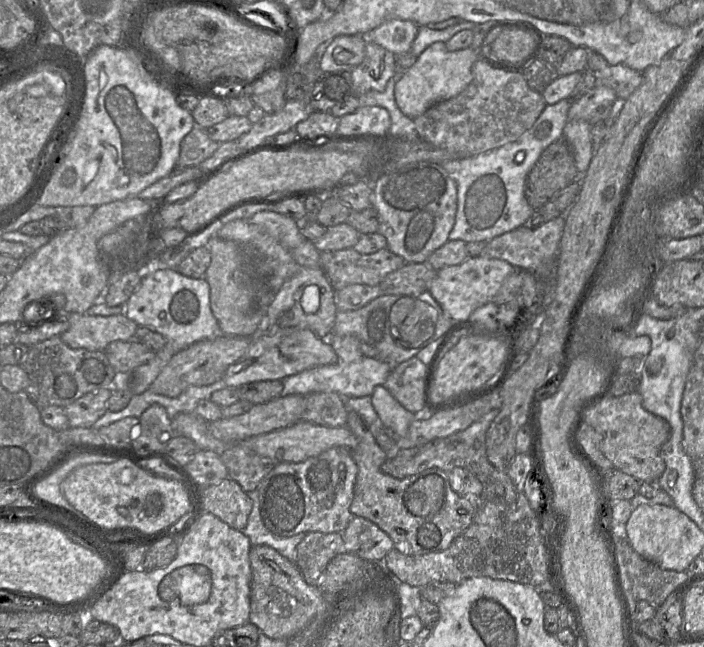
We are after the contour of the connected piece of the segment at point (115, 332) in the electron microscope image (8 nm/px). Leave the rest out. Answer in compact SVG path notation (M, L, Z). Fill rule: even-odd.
M124 313L111 316L67 314L69 329L60 335L73 349L103 351L111 342L132 340L138 325Z

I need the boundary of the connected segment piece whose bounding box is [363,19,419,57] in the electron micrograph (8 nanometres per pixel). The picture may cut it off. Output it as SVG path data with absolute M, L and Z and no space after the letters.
M392 19L363 36L397 57L410 51L418 30L419 26L409 20Z

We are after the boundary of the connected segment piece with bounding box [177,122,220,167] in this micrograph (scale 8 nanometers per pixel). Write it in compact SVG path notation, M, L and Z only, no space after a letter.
M195 122L192 131L181 142L177 166L198 166L215 153L220 144L209 138L207 129Z

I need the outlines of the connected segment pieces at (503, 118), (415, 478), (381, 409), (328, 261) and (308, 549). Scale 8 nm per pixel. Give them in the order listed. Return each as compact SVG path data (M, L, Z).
M479 57L472 65L472 75L470 84L456 97L434 104L413 119L421 143L428 147L399 156L390 165L393 170L421 161L441 165L444 161L476 156L516 141L547 106L542 94L529 87L522 72L494 68Z
M348 410L346 426L357 439L357 445L351 451L351 456L358 467L354 496L350 512L354 517L362 517L377 525L394 542L394 550L405 555L423 555L440 552L447 549L471 524L476 512L476 501L465 498L453 491L447 472L438 469L427 469L418 474L397 479L381 471L381 465L389 455L378 445L369 430L369 425L354 411Z
M383 385L376 386L370 397L382 426L399 437L405 437L414 414L404 409Z
M353 248L320 253L320 268L334 291L348 285L377 286L383 278L405 264L405 260L387 248L372 254L360 254Z
M309 532L296 548L296 566L304 580L320 588L322 574L328 563L344 552L341 533Z

